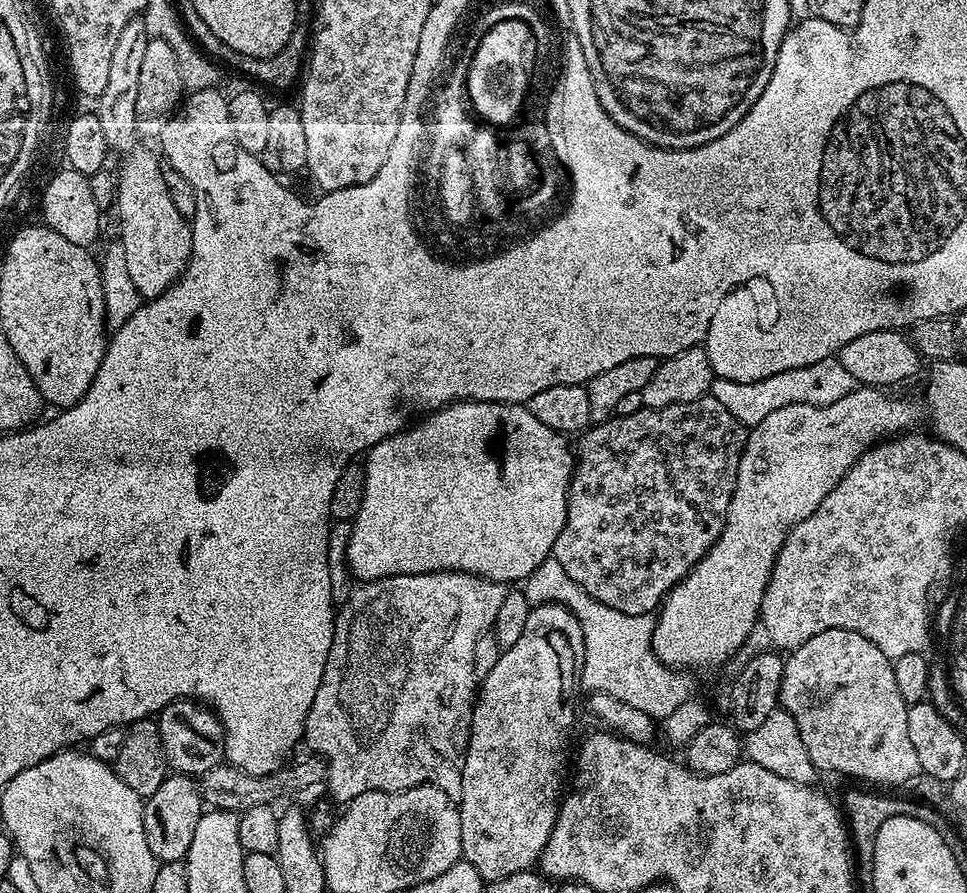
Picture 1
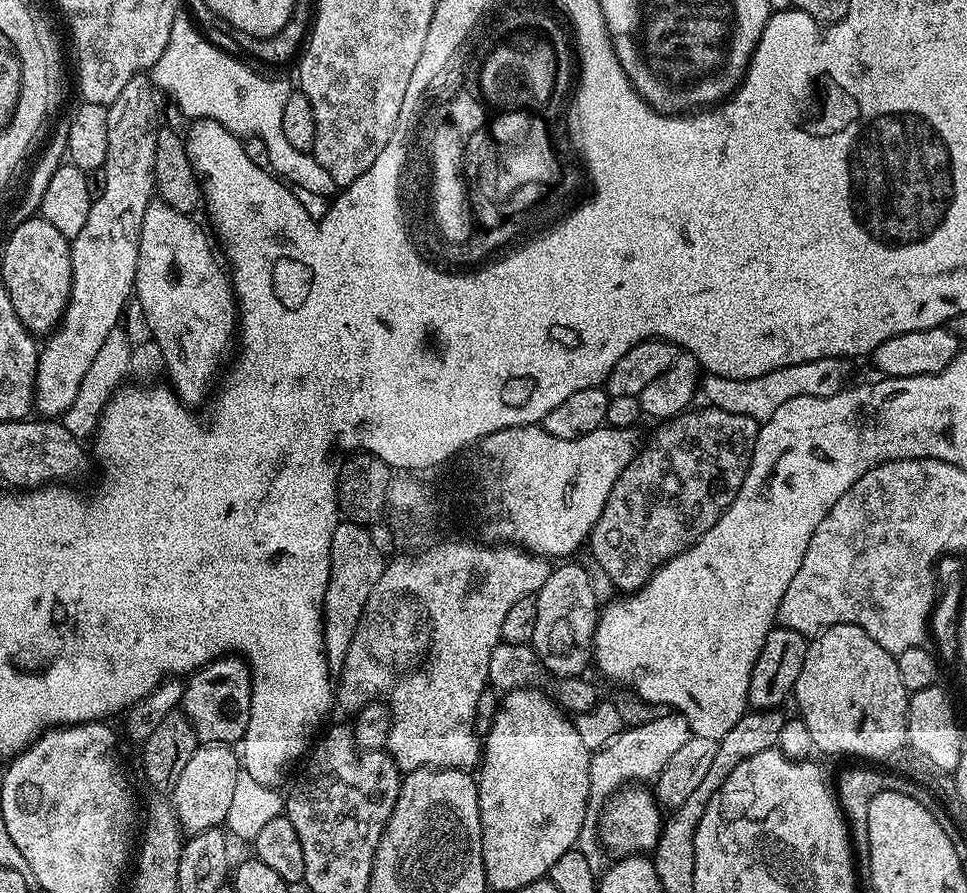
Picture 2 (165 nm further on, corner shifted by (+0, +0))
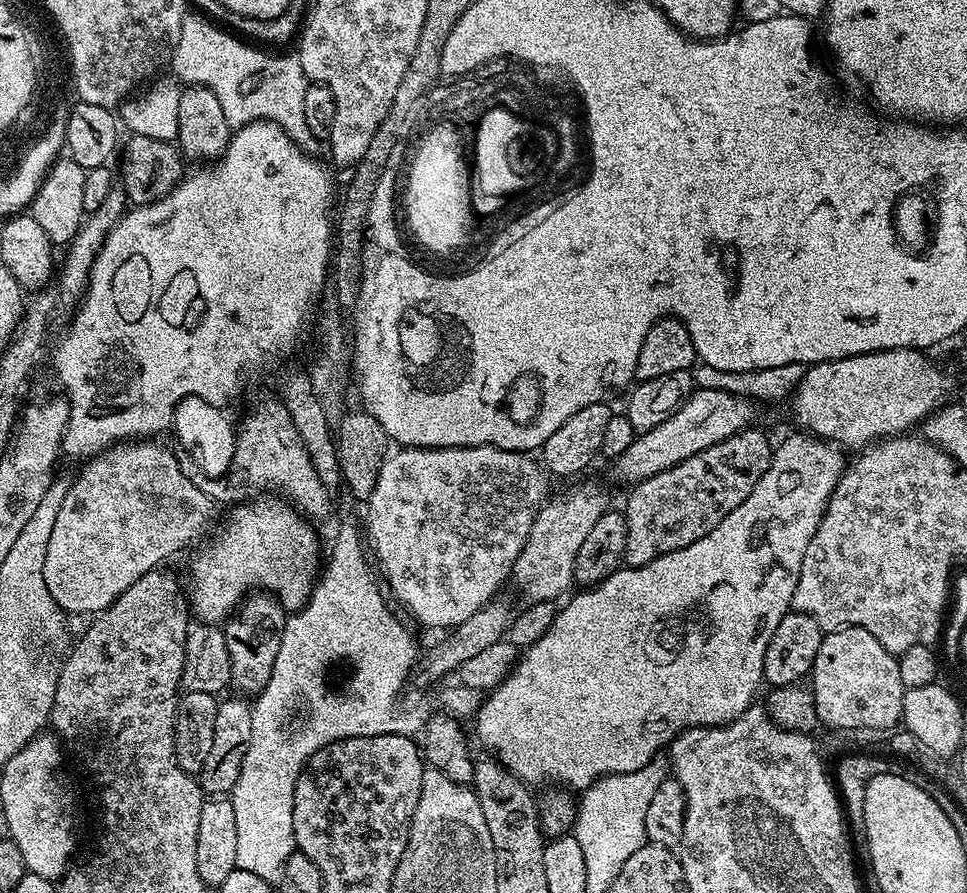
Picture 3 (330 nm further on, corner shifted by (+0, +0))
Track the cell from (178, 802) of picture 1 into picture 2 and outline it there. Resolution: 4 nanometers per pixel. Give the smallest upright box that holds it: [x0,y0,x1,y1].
[170,743,242,834]

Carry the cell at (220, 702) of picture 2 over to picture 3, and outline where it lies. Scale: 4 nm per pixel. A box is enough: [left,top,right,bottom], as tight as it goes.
[223,591,286,698]

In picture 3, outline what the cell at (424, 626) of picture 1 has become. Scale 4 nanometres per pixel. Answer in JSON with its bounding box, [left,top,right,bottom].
[510,488,610,602]

